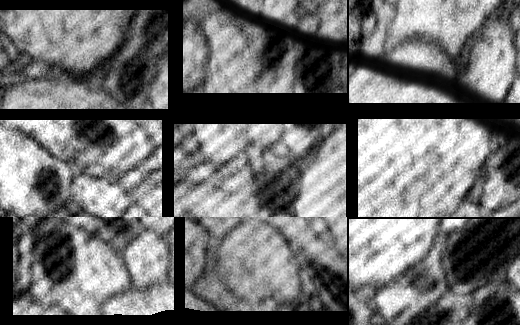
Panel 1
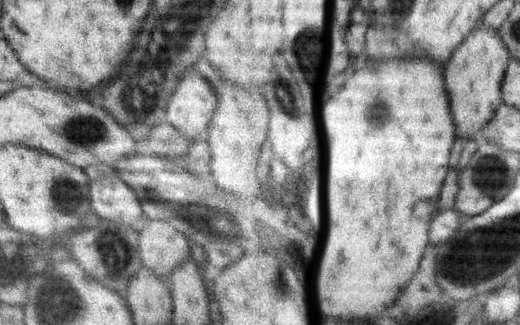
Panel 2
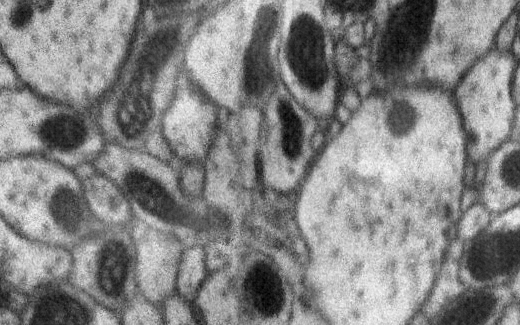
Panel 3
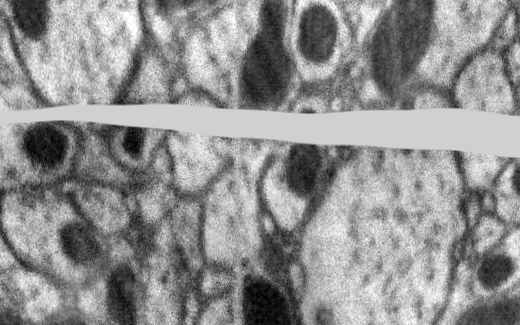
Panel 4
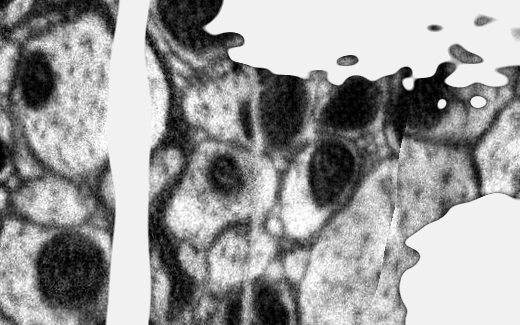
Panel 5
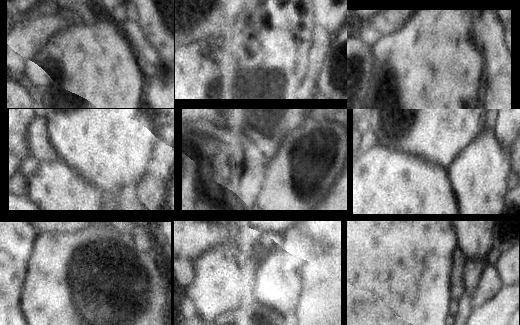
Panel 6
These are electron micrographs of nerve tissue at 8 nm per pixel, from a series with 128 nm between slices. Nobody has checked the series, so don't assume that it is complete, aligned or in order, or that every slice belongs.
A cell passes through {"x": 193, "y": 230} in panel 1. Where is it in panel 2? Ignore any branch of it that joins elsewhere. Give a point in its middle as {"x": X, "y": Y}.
{"x": 191, "y": 315}

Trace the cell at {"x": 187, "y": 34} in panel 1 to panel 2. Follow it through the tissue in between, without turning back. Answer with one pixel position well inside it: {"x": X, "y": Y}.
{"x": 193, "y": 103}

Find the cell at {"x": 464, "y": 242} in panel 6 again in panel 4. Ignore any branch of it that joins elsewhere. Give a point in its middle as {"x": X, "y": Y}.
{"x": 489, "y": 100}

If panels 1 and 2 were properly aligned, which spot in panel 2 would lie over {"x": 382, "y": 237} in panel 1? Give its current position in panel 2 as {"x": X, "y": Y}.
{"x": 355, "y": 251}

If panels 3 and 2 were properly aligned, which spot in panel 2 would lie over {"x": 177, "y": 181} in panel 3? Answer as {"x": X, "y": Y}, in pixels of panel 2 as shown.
{"x": 187, "y": 181}

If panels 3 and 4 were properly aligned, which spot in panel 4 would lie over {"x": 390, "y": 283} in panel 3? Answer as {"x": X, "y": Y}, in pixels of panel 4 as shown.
{"x": 390, "y": 305}

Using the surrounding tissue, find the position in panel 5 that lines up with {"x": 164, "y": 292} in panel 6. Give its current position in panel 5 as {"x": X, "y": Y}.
{"x": 168, "y": 289}

